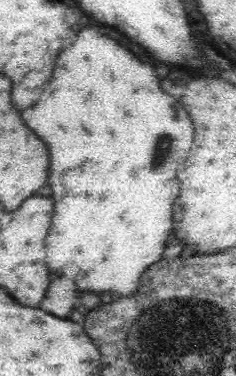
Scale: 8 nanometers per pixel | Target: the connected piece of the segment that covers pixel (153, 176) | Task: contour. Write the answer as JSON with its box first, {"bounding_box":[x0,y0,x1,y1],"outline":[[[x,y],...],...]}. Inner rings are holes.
{"bounding_box":[23,25,193,297],"outline":[[[85,25],[85,29],[81,29],[81,33],[75,35],[75,43],[71,43],[71,47],[63,49],[55,61],[55,71],[53,71],[53,81],[47,83],[43,95],[39,97],[39,101],[35,105],[31,105],[31,109],[23,111],[23,119],[25,123],[47,143],[49,153],[51,153],[51,171],[49,171],[49,185],[53,185],[53,203],[55,203],[55,215],[53,215],[53,223],[47,235],[47,263],[51,267],[51,271],[61,273],[61,267],[67,263],[73,263],[79,267],[77,273],[77,289],[81,291],[93,291],[99,294],[100,291],[108,291],[114,297],[129,297],[131,292],[138,287],[138,283],[142,280],[142,273],[151,265],[160,260],[163,253],[166,239],[172,233],[173,211],[175,200],[179,197],[180,189],[175,173],[181,167],[181,163],[187,159],[191,145],[193,145],[193,125],[191,119],[187,117],[187,113],[183,111],[183,107],[179,103],[175,103],[173,97],[169,97],[161,85],[159,85],[159,77],[155,73],[153,65],[143,63],[133,51],[129,51],[121,41],[113,39],[109,33],[105,33],[107,29],[103,25]]]}

